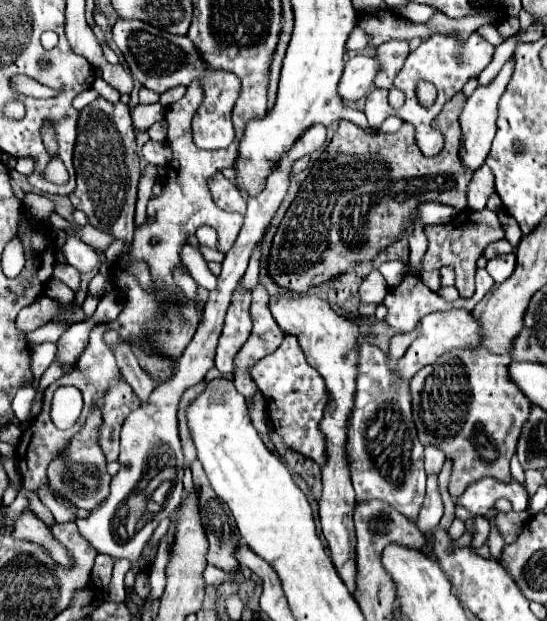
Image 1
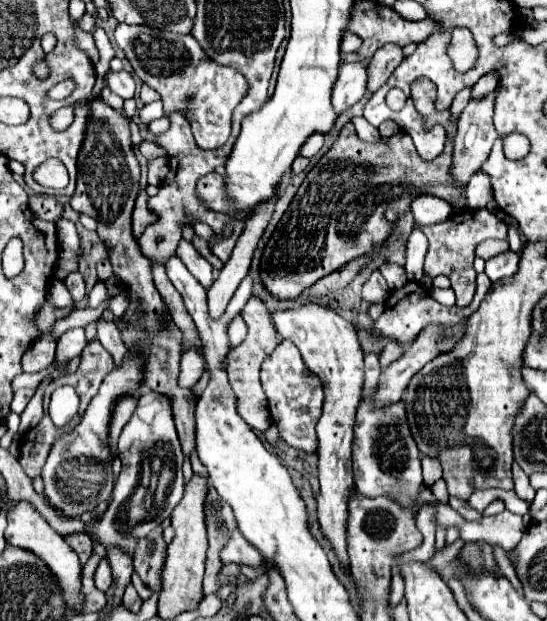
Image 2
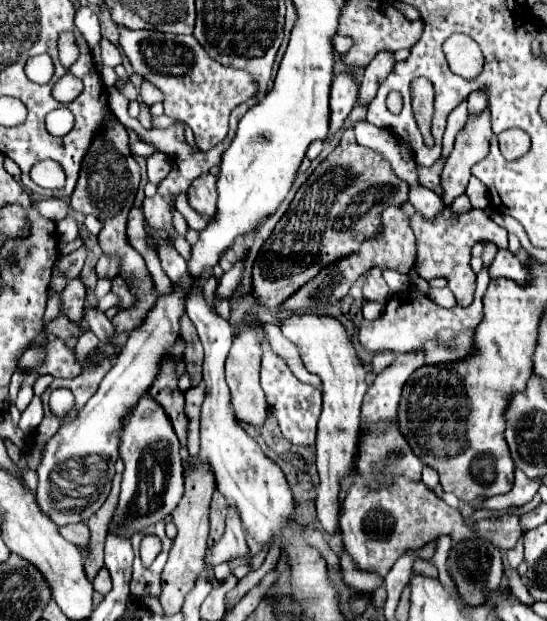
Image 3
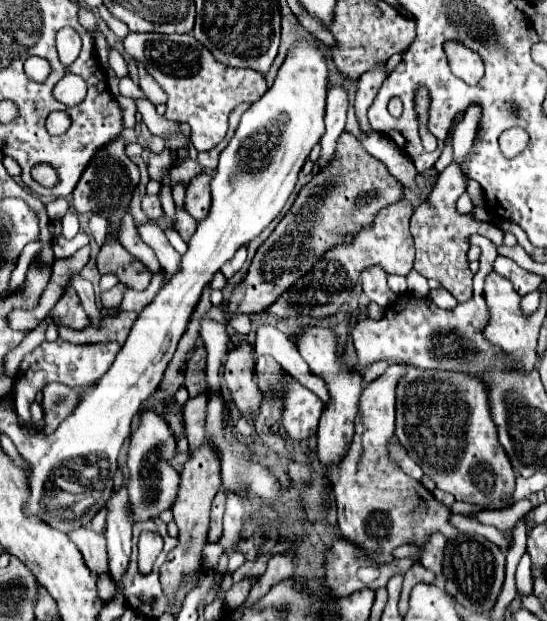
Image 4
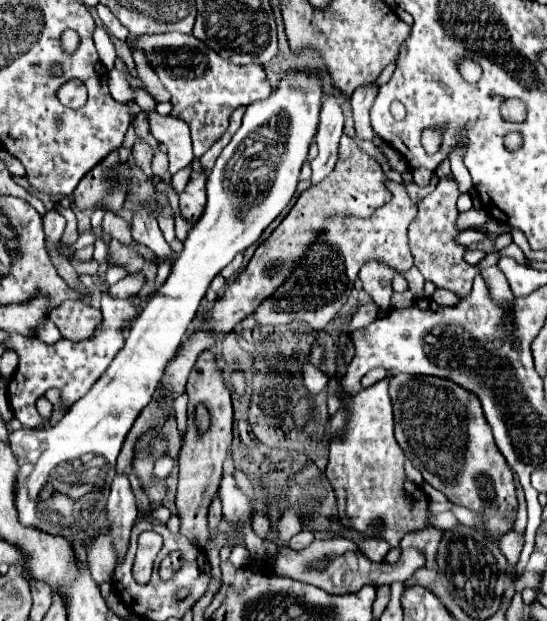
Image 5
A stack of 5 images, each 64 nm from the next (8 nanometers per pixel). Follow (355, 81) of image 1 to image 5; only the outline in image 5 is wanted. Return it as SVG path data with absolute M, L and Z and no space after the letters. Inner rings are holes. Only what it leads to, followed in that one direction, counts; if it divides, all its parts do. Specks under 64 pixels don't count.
M324 96L322 110L320 110L320 122L318 122L316 138L314 138L318 144L318 156L310 160L310 168L312 168L310 184L312 186L322 182L334 170L336 160L338 160L338 142L342 136L342 128L344 128L344 118L342 118L338 98Z

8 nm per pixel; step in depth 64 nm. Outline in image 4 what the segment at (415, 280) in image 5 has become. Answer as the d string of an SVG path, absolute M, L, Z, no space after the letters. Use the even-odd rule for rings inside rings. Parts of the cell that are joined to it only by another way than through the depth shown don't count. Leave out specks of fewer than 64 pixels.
M412 269L409 274L406 276L408 291L415 297L425 298L428 297L428 284L426 284L426 278L422 278L420 274Z

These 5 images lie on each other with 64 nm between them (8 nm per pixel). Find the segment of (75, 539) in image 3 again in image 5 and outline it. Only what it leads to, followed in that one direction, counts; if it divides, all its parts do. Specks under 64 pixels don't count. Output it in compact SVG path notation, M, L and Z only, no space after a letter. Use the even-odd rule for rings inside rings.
M108 534L94 538L92 546L88 548L88 564L94 582L102 584L106 580L112 580L112 572L116 568L116 550L112 548L112 538L108 538Z

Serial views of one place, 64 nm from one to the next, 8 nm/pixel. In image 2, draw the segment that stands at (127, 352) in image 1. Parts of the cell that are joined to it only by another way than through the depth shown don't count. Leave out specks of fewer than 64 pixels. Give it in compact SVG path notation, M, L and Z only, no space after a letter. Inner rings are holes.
M102 318L96 320L96 330L98 330L98 340L100 344L112 354L114 362L122 362L122 358L126 356L128 348L122 344L120 340L120 330L116 326L116 322L106 322Z

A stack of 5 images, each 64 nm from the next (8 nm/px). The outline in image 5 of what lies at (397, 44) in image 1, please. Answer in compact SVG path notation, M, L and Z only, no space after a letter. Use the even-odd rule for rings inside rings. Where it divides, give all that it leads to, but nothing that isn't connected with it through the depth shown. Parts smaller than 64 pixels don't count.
M372 84L358 88L352 94L352 112L354 112L354 130L356 136L362 140L370 140L374 136L374 130L370 126L370 108L374 104L376 98L376 88Z

